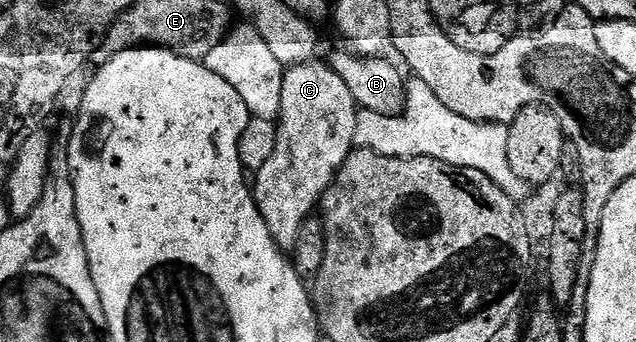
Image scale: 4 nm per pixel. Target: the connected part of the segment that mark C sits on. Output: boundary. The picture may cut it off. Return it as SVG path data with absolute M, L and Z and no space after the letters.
M315 58L306 64L291 64L283 71L280 110L276 121L276 150L272 150L272 158L260 166L256 186L252 189L256 206L264 218L264 226L268 226L268 234L272 234L276 246L287 254L293 253L300 226L304 226L309 216L315 215L322 197L329 193L330 183L334 181L338 168L356 147L354 135L360 111L358 103L352 98L348 86L344 86L340 74L336 74L329 63L322 61L321 64L320 60Z

